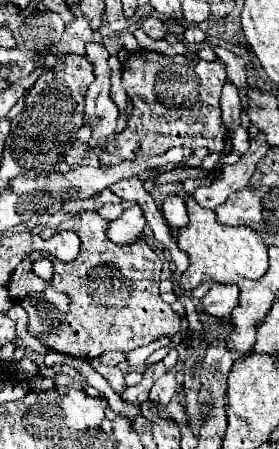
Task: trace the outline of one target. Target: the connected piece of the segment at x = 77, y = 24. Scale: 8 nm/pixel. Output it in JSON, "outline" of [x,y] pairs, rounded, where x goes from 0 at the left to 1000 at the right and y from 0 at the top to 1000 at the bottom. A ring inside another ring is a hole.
{"outline":[[[280,38],[258,51],[237,51],[229,78],[222,78],[215,96],[201,98],[201,114],[219,120],[272,118],[272,122],[301,122],[301,100],[323,87],[351,87],[351,96],[358,96],[366,78],[351,69],[330,69],[323,42]]]}

